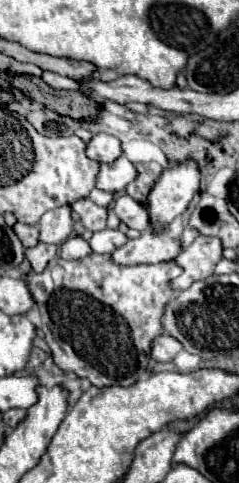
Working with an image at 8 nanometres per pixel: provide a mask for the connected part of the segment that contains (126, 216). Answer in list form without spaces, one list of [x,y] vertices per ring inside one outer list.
[[[127,194],[119,196],[113,202],[113,210],[119,216],[119,220],[125,222],[129,228],[135,228],[139,232],[145,232],[147,228],[151,228],[151,220],[149,220],[145,206],[139,206],[139,202],[129,198]]]

